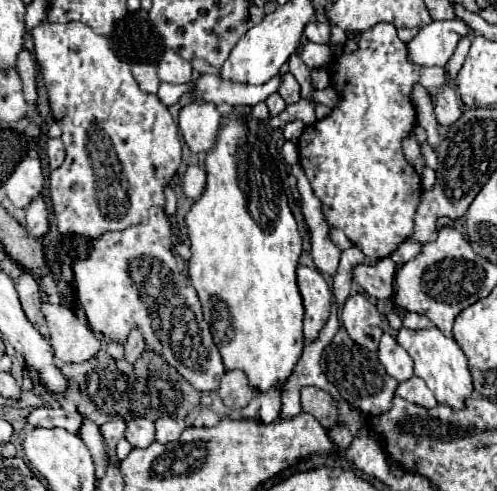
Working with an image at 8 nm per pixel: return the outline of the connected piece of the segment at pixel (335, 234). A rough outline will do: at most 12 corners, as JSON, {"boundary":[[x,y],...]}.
{"boundary":[[332,229],[330,237],[340,251],[352,247],[350,239],[340,231]]}

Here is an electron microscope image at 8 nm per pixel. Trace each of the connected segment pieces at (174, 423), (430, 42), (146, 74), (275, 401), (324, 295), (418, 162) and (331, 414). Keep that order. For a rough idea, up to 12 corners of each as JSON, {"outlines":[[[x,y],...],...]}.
{"outlines":[[[176,417],[156,421],[156,441],[180,439],[186,423]],[[460,19],[432,21],[408,43],[420,67],[444,67],[462,35]],[[134,63],[132,75],[142,91],[158,93],[156,67]],[[280,387],[260,391],[240,415],[272,423],[282,409]],[[298,267],[304,341],[312,343],[330,317],[332,291],[310,267]],[[412,137],[402,139],[404,157],[420,173],[424,159]],[[302,387],[302,411],[324,429],[338,425],[336,399],[318,387]]]}

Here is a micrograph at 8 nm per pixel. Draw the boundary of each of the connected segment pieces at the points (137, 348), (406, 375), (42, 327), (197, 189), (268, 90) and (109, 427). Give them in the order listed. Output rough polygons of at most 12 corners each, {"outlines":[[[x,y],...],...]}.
{"outlines":[[[140,327],[126,339],[126,361],[134,363],[144,351]],[[388,333],[378,359],[398,383],[414,375],[410,355]],[[30,271],[16,281],[22,309],[30,323],[48,335],[40,311],[42,289]],[[188,167],[182,175],[182,191],[196,201],[206,185],[200,167]],[[200,75],[194,97],[208,103],[256,105],[280,89],[262,85]],[[108,421],[100,427],[108,449],[124,437],[126,421]]]}

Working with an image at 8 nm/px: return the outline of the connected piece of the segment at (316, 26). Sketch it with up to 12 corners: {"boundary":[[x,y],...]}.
{"boundary":[[308,23],[304,29],[308,41],[330,43],[328,23]]}

